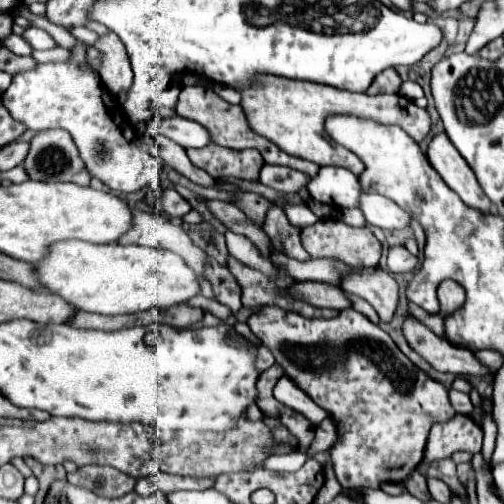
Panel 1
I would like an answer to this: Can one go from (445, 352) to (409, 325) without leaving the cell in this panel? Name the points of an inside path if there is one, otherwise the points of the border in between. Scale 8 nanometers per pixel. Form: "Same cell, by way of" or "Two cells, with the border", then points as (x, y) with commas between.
Same cell, by way of (427, 335)

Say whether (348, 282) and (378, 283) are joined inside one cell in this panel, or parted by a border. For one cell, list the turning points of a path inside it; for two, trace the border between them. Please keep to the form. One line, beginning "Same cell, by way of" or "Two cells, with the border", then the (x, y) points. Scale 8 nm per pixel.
Same cell, by way of (363, 283)

